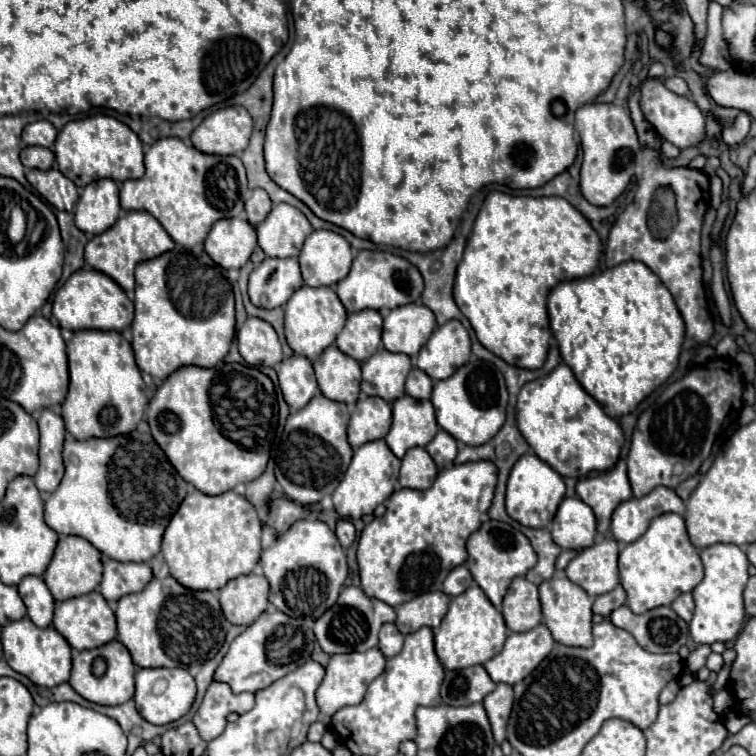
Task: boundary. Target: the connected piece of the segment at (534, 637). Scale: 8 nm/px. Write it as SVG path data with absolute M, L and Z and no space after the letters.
M544 624L522 632L522 634L508 634L506 644L500 654L490 658L484 668L494 682L504 684L518 684L522 682L552 650L554 638Z

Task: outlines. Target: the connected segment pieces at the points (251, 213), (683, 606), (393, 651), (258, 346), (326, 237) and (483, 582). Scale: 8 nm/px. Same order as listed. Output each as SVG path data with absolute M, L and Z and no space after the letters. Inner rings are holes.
M262 188L252 190L252 196L246 200L246 218L252 226L258 226L268 212L272 210L272 202L268 198L268 194Z
M680 594L680 596L672 602L672 610L674 610L684 622L690 622L690 620L692 620L692 612L694 612L692 594Z
M384 624L380 628L380 644L378 644L378 648L386 658L396 656L402 650L402 644L404 644L404 636L398 632L396 624Z
M248 318L236 334L240 356L250 366L270 366L276 368L282 362L282 348L274 328L260 320Z
M314 230L298 256L302 280L306 286L334 286L350 272L352 264L350 244L336 232Z
M486 520L466 542L468 548L468 560L466 568L470 568L472 578L476 584L486 592L494 608L502 608L502 598L506 594L506 588L516 576L526 576L526 572L536 564L534 550L530 548L530 542L526 536L522 536L520 530L512 528L510 524L498 522L498 520Z

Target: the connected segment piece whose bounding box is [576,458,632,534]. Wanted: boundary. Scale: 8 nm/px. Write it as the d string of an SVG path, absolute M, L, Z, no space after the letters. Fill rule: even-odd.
M621 458L608 472L580 480L576 484L576 494L594 510L598 534L604 534L610 528L610 516L614 508L620 502L632 498L630 482L626 476L626 459Z

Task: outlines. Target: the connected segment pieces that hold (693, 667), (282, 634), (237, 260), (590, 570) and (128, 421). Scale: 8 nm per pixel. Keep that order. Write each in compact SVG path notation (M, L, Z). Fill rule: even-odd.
M698 646L696 650L690 652L690 656L686 658L686 668L692 672L692 674L698 674L698 670L706 664L706 658L710 654L710 646Z
M264 612L254 624L250 624L240 636L230 644L228 654L222 664L214 672L216 682L224 682L232 688L234 694L252 692L268 688L276 680L300 668L306 660L310 660L314 650L314 632L302 626L300 620L286 616L284 612Z
M222 218L214 222L204 250L222 268L242 268L256 248L254 228L240 218Z
M602 538L594 546L584 548L566 566L570 582L586 590L588 596L600 596L618 584L618 542Z
M78 330L66 344L70 388L62 402L62 420L76 440L112 438L130 434L144 416L148 398L144 396L142 374L134 362L132 346L120 332Z

